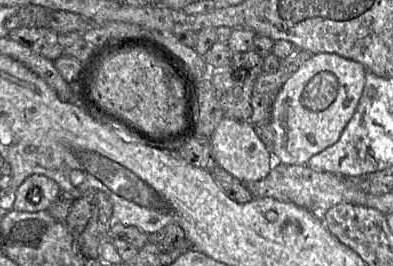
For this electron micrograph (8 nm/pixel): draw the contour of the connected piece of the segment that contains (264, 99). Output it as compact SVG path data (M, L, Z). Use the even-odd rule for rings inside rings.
M297 49L290 56L280 59L279 68L274 73L261 73L256 78L251 97L252 115L248 122L271 153L274 144L271 121L275 98L284 83L312 55L306 50Z

